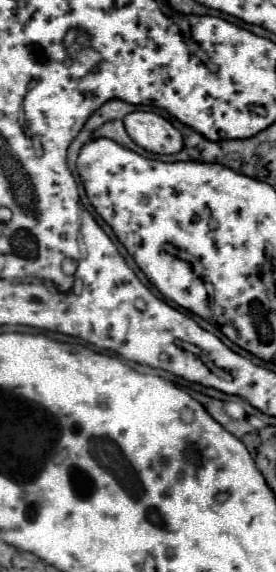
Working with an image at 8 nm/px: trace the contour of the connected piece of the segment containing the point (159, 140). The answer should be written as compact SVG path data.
M133 111L125 115L123 125L129 133L129 137L143 149L151 153L177 153L181 151L183 137L181 133L161 115L151 111Z

